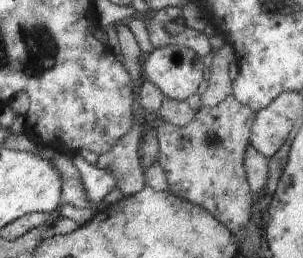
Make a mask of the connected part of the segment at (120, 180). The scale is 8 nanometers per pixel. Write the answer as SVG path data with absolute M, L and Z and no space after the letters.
M138 102L133 111L135 118L131 120L131 130L108 151L108 154L101 154L96 165L113 176L123 196L138 194L138 191L146 187L139 157L141 128L147 118Z

